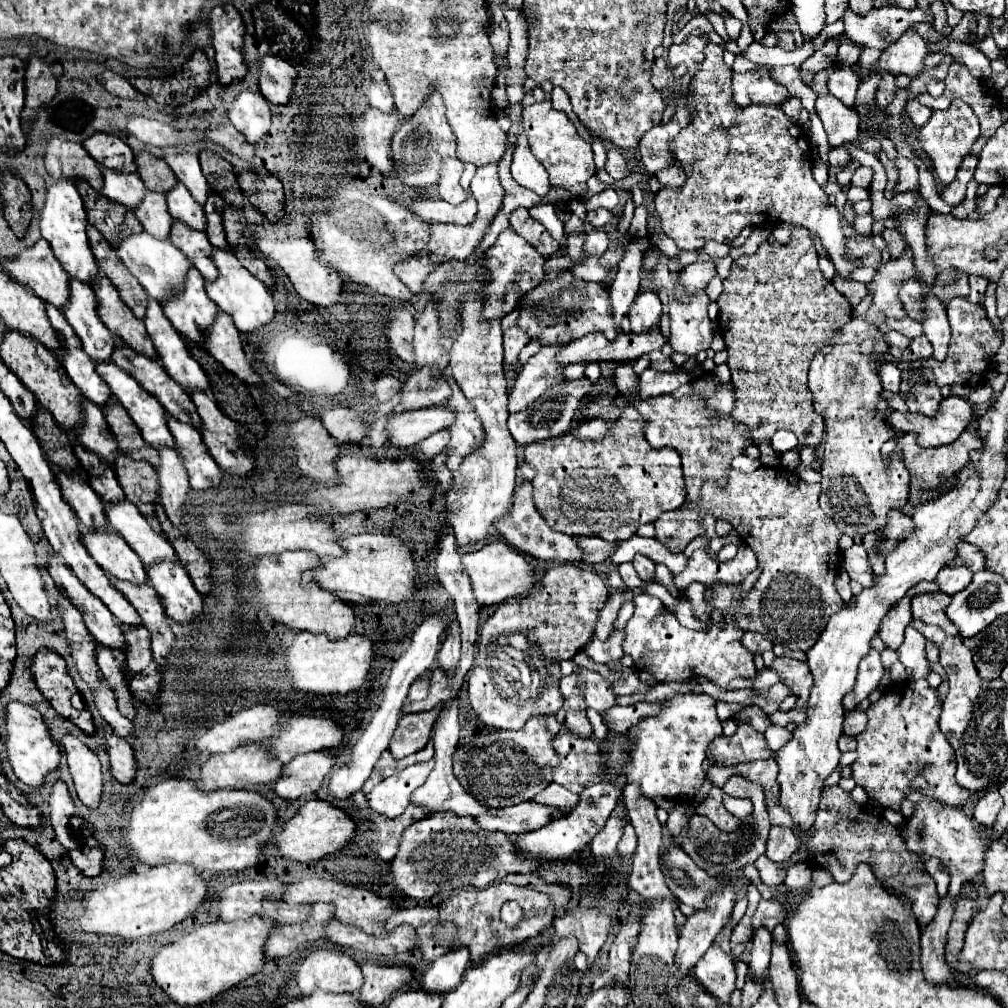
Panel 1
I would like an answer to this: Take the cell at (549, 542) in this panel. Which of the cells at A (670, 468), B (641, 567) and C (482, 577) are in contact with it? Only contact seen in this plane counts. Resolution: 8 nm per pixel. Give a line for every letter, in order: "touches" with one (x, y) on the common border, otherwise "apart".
A: touches (544, 517)
B: apart
C: touches (511, 545)

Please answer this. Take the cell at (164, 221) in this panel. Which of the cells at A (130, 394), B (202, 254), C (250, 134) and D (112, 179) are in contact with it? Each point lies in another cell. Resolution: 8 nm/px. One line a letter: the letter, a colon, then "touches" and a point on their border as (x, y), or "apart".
A: apart
B: touches (170, 229)
C: apart
D: touches (140, 201)

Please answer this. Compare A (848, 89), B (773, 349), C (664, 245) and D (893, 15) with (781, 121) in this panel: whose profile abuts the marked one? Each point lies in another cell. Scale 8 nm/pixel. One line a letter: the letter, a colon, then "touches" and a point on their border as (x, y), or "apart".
A: apart
B: touches (804, 228)
C: touches (673, 241)
D: apart

